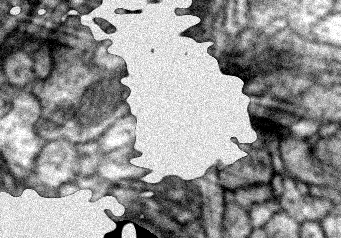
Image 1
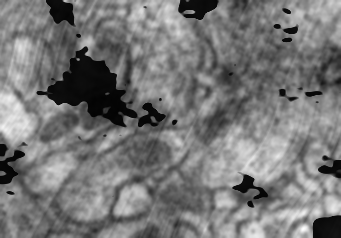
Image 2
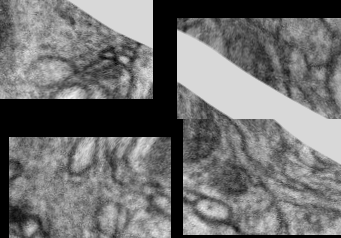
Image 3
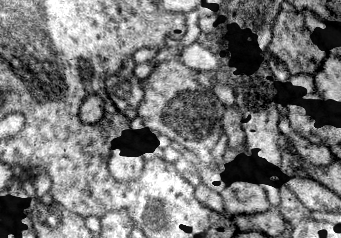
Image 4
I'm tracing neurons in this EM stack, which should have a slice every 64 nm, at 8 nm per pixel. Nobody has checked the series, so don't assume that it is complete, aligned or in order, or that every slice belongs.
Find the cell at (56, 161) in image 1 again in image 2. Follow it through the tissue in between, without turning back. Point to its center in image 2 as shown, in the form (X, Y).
(45, 177)

